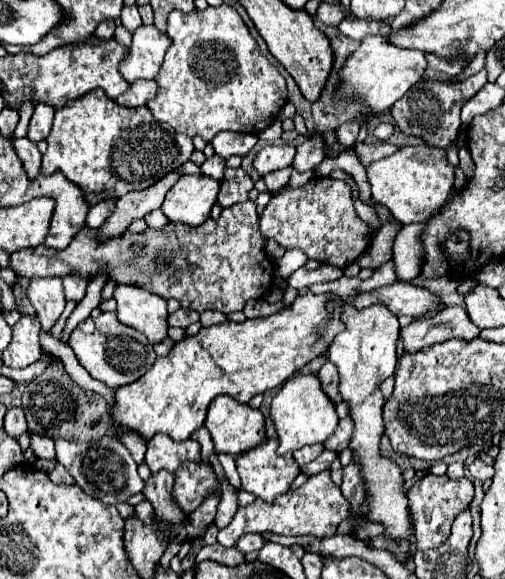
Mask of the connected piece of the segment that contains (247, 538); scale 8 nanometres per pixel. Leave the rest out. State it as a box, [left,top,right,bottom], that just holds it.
[236,534,264,552]

